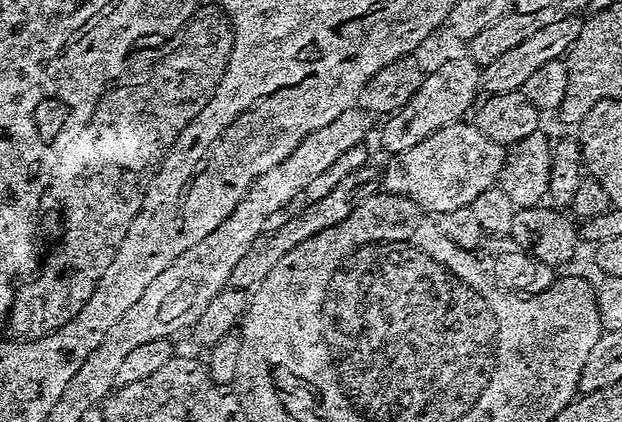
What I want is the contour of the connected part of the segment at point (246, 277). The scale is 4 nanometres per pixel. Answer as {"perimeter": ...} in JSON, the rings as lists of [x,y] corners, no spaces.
{"perimeter":[[[372,166],[354,170],[354,174],[346,174],[346,178],[342,178],[342,182],[338,182],[338,186],[334,186],[334,190],[330,190],[330,194],[326,194],[326,198],[318,198],[305,203],[302,214],[294,214],[294,218],[290,218],[290,222],[286,222],[286,226],[254,238],[250,250],[246,250],[245,256],[234,266],[234,274],[230,274],[228,279],[229,285],[237,290],[259,288],[261,282],[270,274],[270,270],[274,270],[274,266],[278,266],[278,262],[282,262],[282,258],[286,258],[286,254],[290,254],[290,250],[294,250],[294,246],[306,242],[306,238],[310,238],[322,230],[330,230],[330,226],[338,226],[338,222],[350,218],[350,214],[354,214],[356,207],[366,198],[375,196],[377,191],[378,172],[377,169],[375,172]]]}

